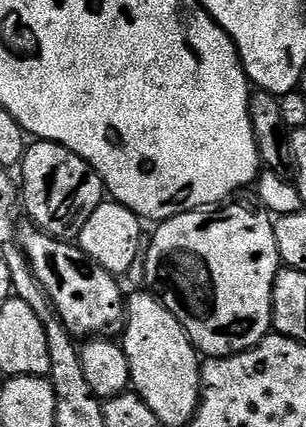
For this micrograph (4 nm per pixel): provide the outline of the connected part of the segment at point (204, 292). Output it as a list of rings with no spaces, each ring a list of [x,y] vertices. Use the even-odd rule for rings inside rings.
[[[238,201],[213,209],[185,211],[182,215],[159,222],[158,232],[151,239],[149,236],[144,251],[145,286],[150,294],[170,310],[180,325],[184,325],[195,348],[212,359],[227,359],[229,355],[250,351],[272,331],[272,289],[280,270],[274,223],[265,210],[253,211],[234,202]]]

